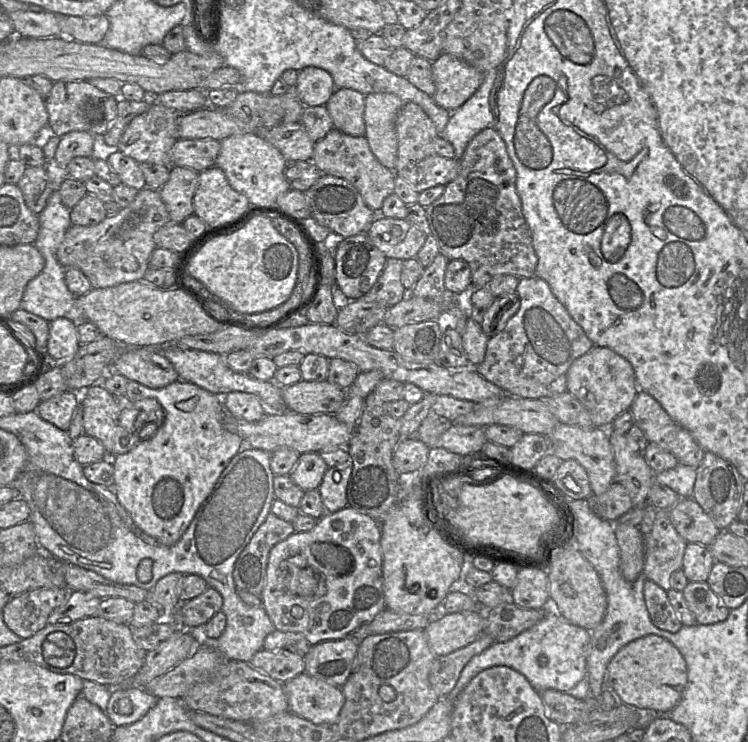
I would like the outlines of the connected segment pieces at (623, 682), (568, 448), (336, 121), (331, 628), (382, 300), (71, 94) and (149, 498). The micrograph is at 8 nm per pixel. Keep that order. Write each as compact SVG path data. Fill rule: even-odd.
M646 635L621 648L608 664L605 682L624 704L667 715L681 701L688 682L686 661L667 639Z
M558 423L547 436L550 441L550 452L561 461L576 460L586 470L593 495L601 495L615 481L616 465L613 449L609 440L609 429L593 427L583 429L577 426Z
M348 88L336 89L325 106L333 121L333 129L354 137L365 136L365 95Z
M347 506L342 510L334 513L325 513L317 522L316 526L307 532L294 532L287 539L277 543L269 553L268 565L266 569L265 585L261 594L262 607L267 612L269 618L276 630L282 632L301 633L313 646L324 641L329 640L342 640L342 639L355 639L359 641L362 637L366 636L366 630L374 618L386 608L385 597L383 592L383 572L382 572L382 549L381 549L381 529L380 524L368 515L358 512L356 509ZM286 558L290 558L292 562L298 562L297 575L300 570L305 567L312 567L321 574L318 590L313 596L299 596L292 594L288 591L284 584L284 579L287 576Z
M387 258L377 281L361 299L391 307L406 297L408 291L401 282L403 261L397 258Z
M56 81L45 98L49 126L62 137L71 131L87 131L93 135L104 134L117 116L117 99L98 89L88 81Z
M130 380L125 396L133 403L145 398L155 398L163 408L164 421L151 439L140 442L127 453L110 457L114 466L113 490L140 530L162 545L172 546L187 530L222 472L245 444L240 436L229 432L222 425L222 397L193 383L177 380L163 388L153 389Z

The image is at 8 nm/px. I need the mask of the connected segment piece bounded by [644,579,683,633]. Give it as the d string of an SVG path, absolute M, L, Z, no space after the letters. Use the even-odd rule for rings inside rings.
M647 579L644 584L644 599L649 616L656 627L671 633L681 629L683 624L668 599L667 591Z

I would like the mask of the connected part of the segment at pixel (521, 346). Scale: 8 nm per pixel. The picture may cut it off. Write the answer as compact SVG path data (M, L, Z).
M536 275L520 278L516 293L520 298L519 309L498 334L489 338L485 358L475 369L482 377L500 387L508 395L541 399L563 393L567 391L569 367L577 358L590 351L594 344L542 278Z

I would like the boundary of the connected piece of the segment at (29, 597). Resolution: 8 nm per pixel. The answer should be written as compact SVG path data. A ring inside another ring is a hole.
M38 588L11 599L1 611L7 627L21 639L28 638L47 625L50 614L65 603L67 588Z

